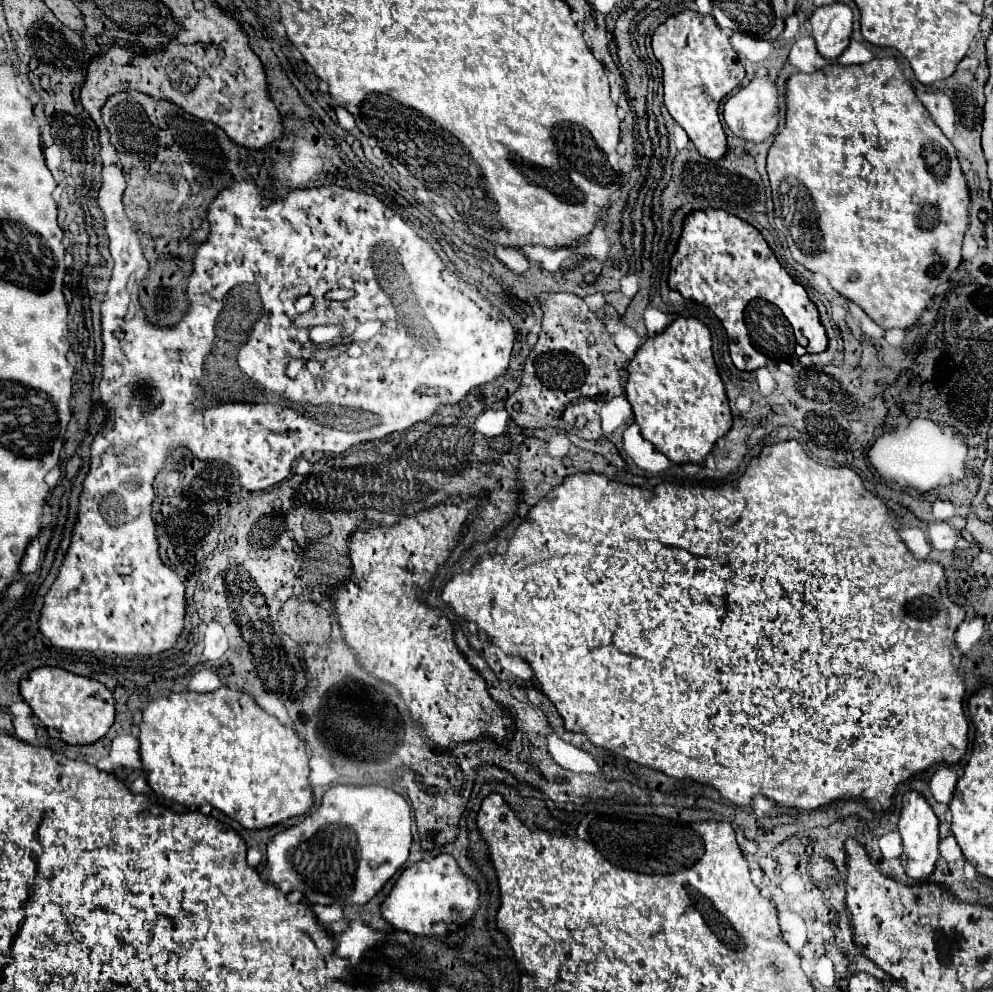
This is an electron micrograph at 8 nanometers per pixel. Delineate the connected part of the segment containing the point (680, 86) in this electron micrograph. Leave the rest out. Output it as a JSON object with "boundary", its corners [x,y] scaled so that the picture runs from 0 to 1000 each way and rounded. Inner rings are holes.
{"boundary":[[[686,11],[668,21],[658,33],[658,53],[668,68],[670,106],[676,118],[692,132],[694,140],[712,160],[726,160],[732,140],[724,122],[724,104],[746,86],[750,70],[734,43],[734,35],[722,27],[718,15]]]}

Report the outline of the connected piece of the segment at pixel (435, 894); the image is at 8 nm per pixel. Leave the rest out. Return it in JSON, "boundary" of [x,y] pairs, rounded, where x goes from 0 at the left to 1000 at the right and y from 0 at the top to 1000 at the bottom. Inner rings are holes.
{"boundary":[[[444,860],[434,868],[422,868],[406,876],[396,896],[384,910],[386,926],[402,939],[418,943],[452,943],[472,930],[482,916],[482,896],[462,876],[460,868]]]}

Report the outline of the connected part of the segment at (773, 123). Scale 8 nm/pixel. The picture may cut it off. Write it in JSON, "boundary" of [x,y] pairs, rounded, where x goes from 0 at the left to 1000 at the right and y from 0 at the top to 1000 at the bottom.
{"boundary":[[[760,78],[752,88],[742,92],[738,98],[734,98],[728,106],[728,120],[732,128],[738,132],[740,138],[756,142],[756,144],[768,144],[774,140],[784,124],[782,114],[782,90],[780,84],[774,78]]]}

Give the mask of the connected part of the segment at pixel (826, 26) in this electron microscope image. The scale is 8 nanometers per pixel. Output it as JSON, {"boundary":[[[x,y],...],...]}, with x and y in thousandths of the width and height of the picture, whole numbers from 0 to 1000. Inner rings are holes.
{"boundary":[[[837,3],[823,7],[817,15],[819,39],[823,43],[823,51],[831,59],[843,59],[857,39],[859,27],[859,11],[851,3]]]}

